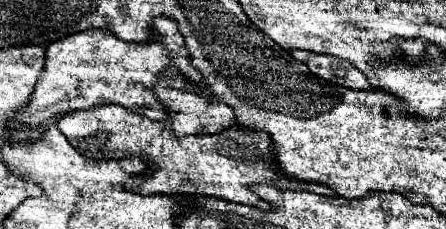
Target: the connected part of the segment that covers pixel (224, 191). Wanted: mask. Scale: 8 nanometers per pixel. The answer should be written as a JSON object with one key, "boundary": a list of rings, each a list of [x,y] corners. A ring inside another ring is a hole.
{"boundary":[[[106,104],[92,110],[74,110],[56,120],[60,132],[68,138],[68,142],[76,151],[94,160],[114,160],[114,158],[130,158],[136,156],[146,162],[146,174],[136,174],[130,178],[130,184],[124,188],[136,194],[204,194],[230,202],[240,202],[256,208],[268,210],[268,202],[260,200],[250,186],[252,184],[272,184],[270,182],[270,142],[266,142],[266,134],[262,138],[254,138],[254,134],[242,134],[242,130],[226,128],[220,134],[202,134],[202,136],[184,136],[176,138],[166,122],[152,122],[150,118],[142,118],[124,110],[122,106]]]}

